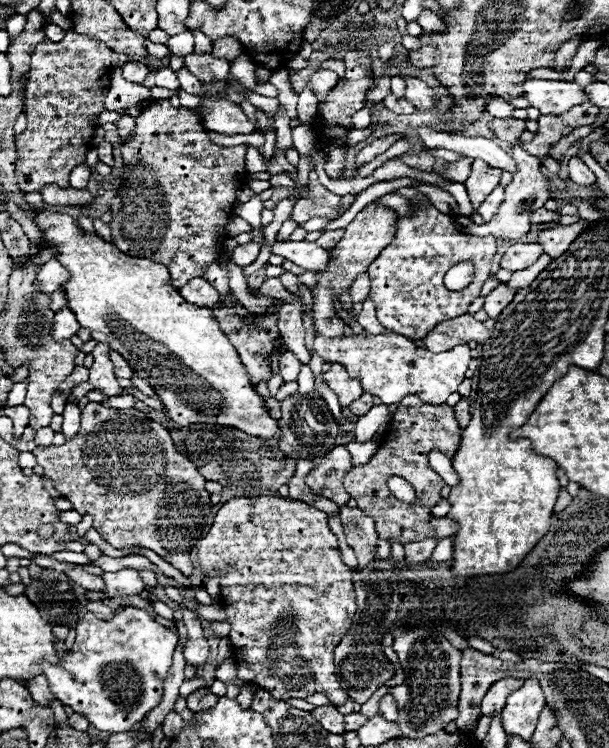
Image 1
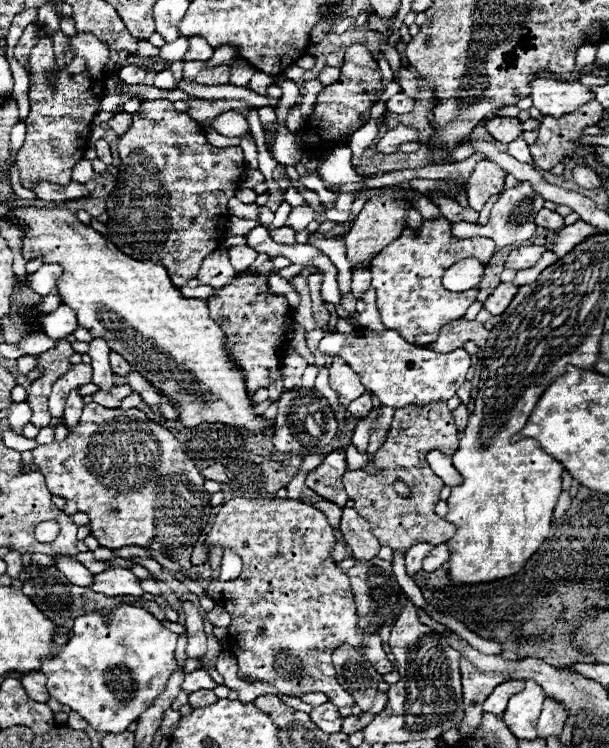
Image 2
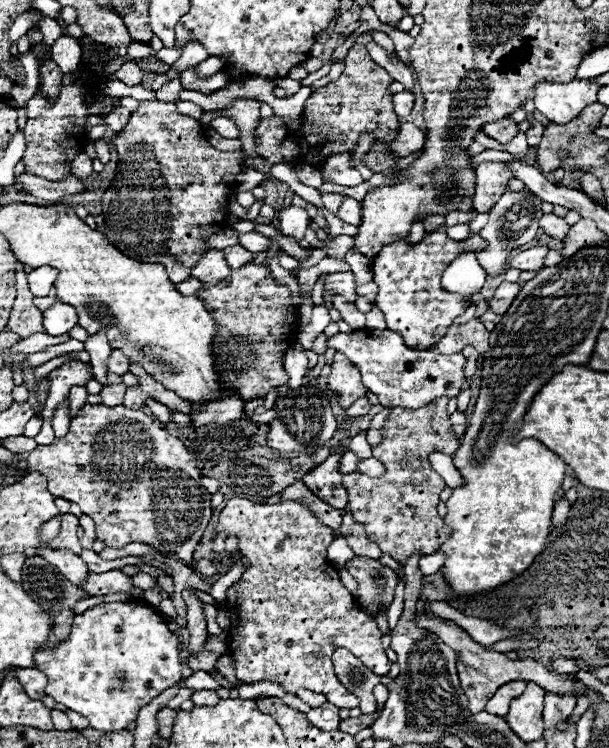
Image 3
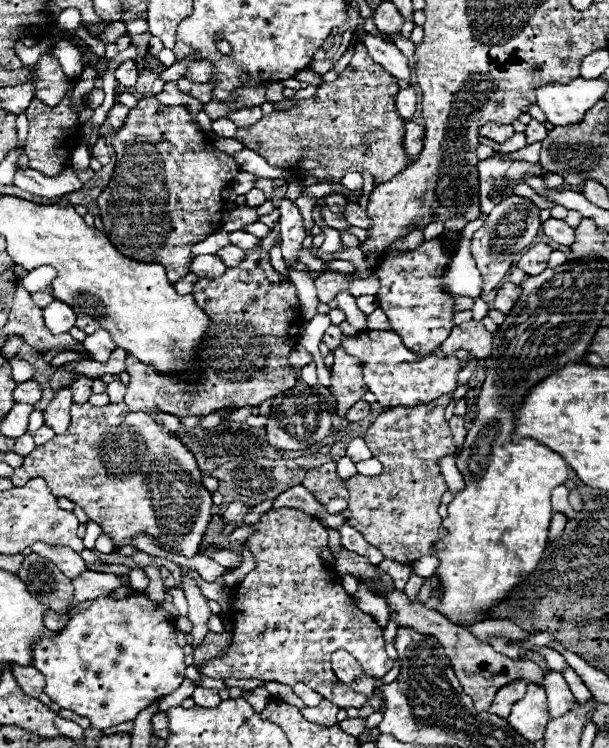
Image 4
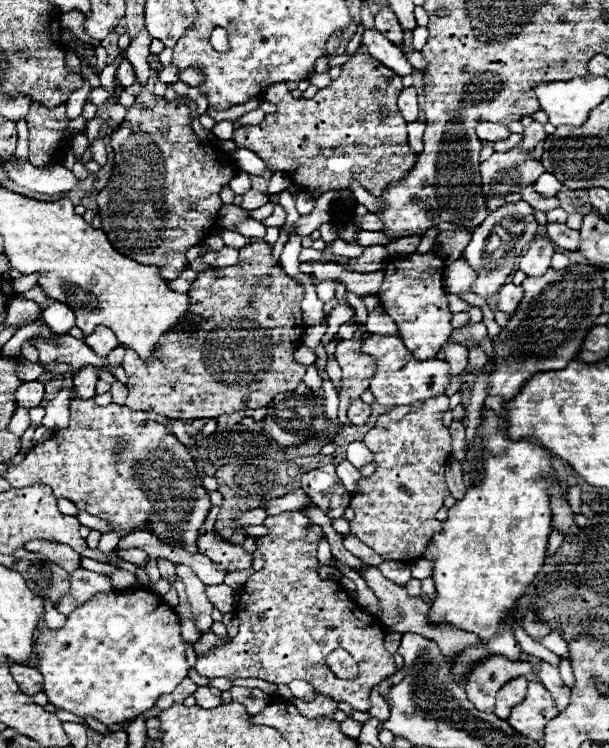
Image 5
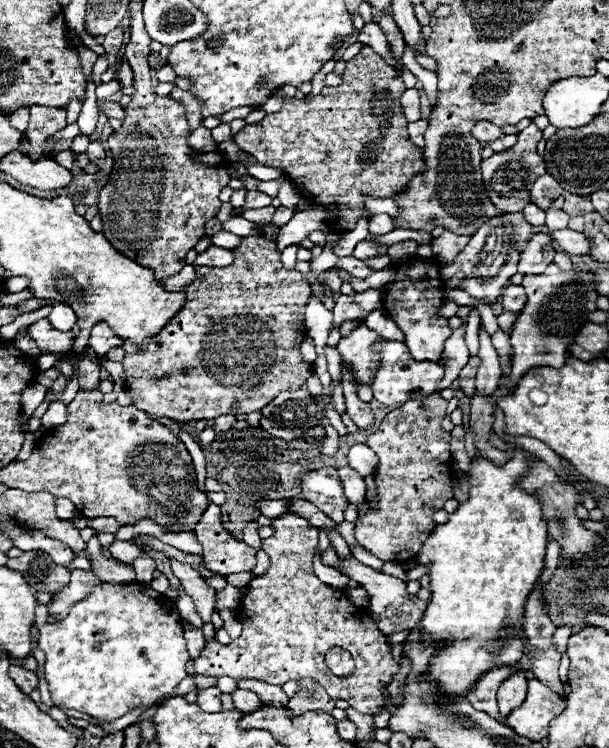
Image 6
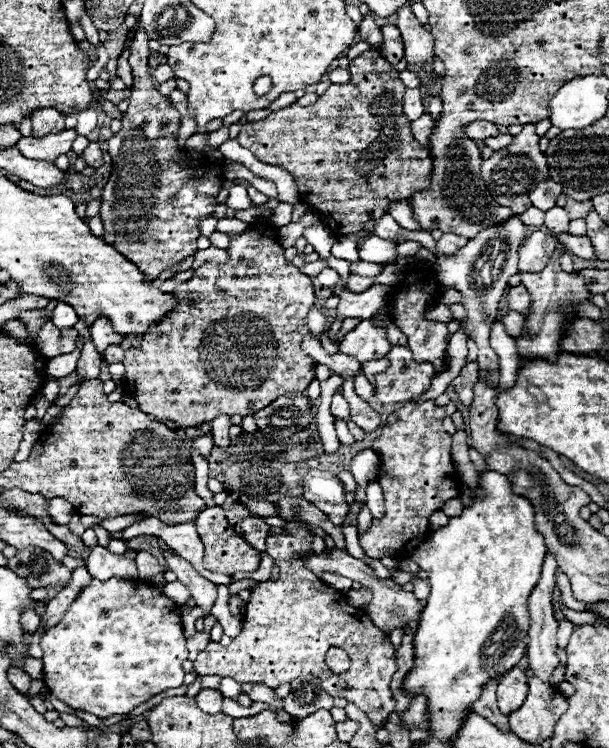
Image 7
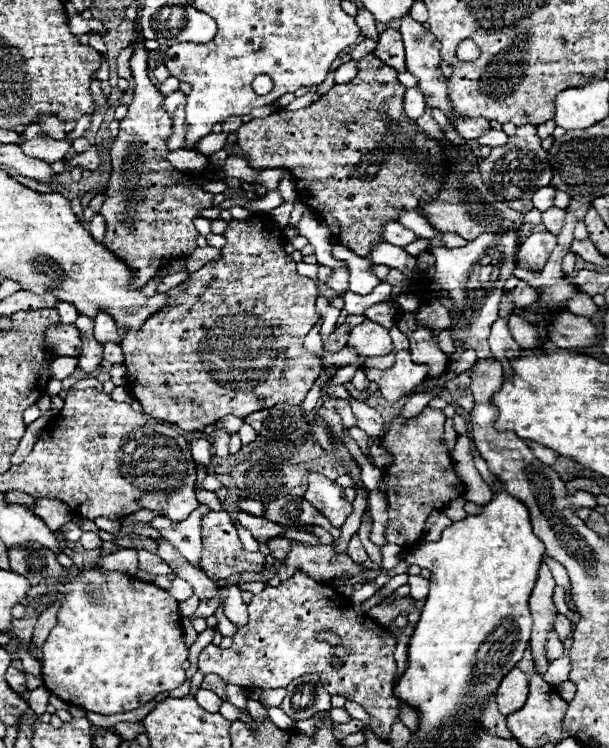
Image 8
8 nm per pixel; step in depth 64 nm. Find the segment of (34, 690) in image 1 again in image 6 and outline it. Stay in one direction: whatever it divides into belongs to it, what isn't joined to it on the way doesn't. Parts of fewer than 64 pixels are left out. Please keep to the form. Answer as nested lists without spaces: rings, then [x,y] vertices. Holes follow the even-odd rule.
[[[10,666],[10,678],[16,682],[16,686],[24,694],[30,694],[32,690],[38,690],[38,676],[32,670],[26,670],[22,666]]]

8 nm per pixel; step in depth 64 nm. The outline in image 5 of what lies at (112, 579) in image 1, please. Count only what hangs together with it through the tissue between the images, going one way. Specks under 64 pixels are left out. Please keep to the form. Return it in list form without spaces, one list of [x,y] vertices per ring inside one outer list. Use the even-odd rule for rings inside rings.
[[[84,568],[76,570],[70,576],[70,594],[66,594],[66,598],[62,598],[62,602],[58,604],[58,612],[68,616],[76,606],[88,602],[98,592],[110,592],[110,590],[114,590],[110,576],[96,574],[96,572],[84,570]]]

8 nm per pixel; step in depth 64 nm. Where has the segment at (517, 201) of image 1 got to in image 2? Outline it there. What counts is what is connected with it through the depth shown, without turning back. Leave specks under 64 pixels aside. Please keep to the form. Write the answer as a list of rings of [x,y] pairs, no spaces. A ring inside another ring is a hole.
[[[522,136],[508,144],[508,154],[514,156],[514,158],[518,158],[520,162],[526,162],[526,164],[532,164],[534,162],[532,156],[530,156],[530,152],[528,152],[528,144],[522,140]],[[520,182],[518,186],[508,188],[500,194],[500,200],[494,204],[490,222],[486,226],[478,226],[478,224],[472,224],[472,222],[456,222],[456,224],[452,224],[452,232],[456,234],[456,238],[466,238],[466,236],[494,238],[496,250],[500,250],[504,246],[520,242],[520,240],[532,238],[532,234],[536,230],[534,216],[538,214],[538,210],[542,210],[542,206],[544,206],[544,198],[538,192],[534,192],[532,184],[530,182]]]

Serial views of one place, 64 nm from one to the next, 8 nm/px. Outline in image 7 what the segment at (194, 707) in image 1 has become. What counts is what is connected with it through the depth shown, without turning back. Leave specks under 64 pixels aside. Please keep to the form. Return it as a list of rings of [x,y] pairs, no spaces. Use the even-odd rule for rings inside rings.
[[[200,690],[196,696],[196,704],[206,710],[208,714],[218,714],[222,708],[222,694],[220,690]]]

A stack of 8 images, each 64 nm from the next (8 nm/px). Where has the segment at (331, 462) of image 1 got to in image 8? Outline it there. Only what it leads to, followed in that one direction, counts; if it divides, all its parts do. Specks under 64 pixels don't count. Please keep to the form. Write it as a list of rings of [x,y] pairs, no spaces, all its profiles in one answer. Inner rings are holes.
[[[320,472],[308,474],[308,490],[304,498],[312,502],[332,526],[342,526],[352,512],[352,504],[344,498],[344,488]]]

